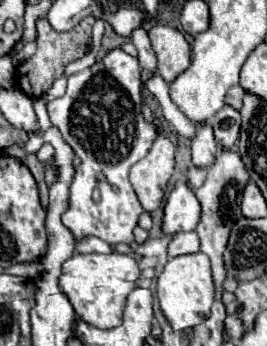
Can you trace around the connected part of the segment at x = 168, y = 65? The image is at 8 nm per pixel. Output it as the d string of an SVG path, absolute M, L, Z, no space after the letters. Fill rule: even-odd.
M163 24L151 26L149 38L157 54L157 62L159 62L157 70L165 78L165 82L171 84L181 72L189 68L191 48L179 30L163 26Z

